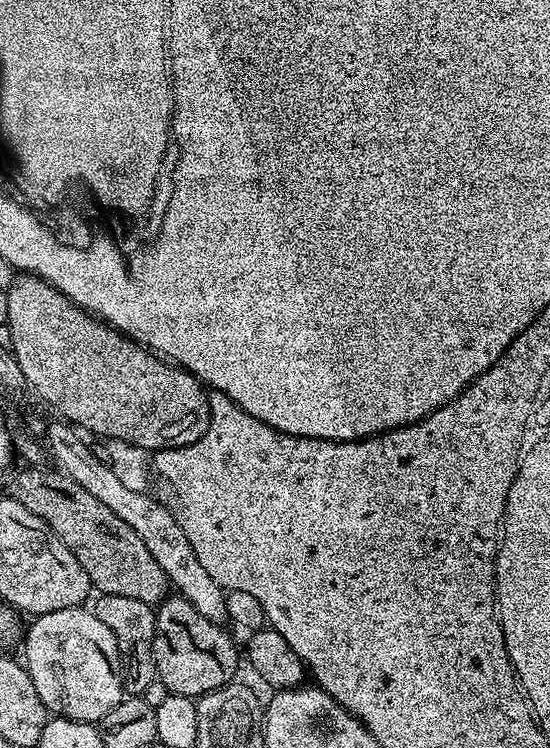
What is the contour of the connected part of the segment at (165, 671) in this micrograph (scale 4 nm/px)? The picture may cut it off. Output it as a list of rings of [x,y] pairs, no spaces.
[[[179,594],[169,595],[156,608],[152,657],[156,663],[156,675],[168,687],[171,695],[199,698],[237,679],[236,667],[242,664],[242,656],[241,653],[240,656],[236,653],[236,644],[226,629],[227,627],[210,622],[210,618],[202,618],[202,614],[198,614],[198,610],[194,610],[194,606],[190,606],[190,602]]]

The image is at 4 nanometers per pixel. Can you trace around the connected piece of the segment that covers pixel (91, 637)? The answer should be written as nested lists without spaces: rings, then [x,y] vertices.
[[[84,606],[60,609],[35,617],[24,636],[22,663],[34,682],[34,690],[38,690],[38,698],[42,698],[49,713],[65,720],[96,724],[125,699],[126,693],[120,677],[120,655],[114,642],[114,634],[110,634],[110,630],[106,630],[106,626],[98,622],[95,611],[88,609],[87,612],[86,609]]]

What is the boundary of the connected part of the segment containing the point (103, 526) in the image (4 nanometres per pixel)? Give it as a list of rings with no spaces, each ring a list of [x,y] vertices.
[[[40,466],[26,467],[28,468],[18,472],[14,470],[8,474],[10,476],[8,478],[8,490],[6,490],[7,497],[15,499],[24,508],[28,508],[30,512],[39,515],[52,528],[62,544],[76,557],[86,572],[91,587],[97,593],[106,596],[119,594],[122,597],[135,598],[153,606],[161,603],[167,597],[170,585],[165,571],[154,560],[154,556],[143,545],[142,538],[132,526],[127,525],[126,522],[122,521],[122,518],[119,518],[118,514],[107,509],[98,498],[87,493],[82,486],[78,486],[63,473],[36,468]]]

